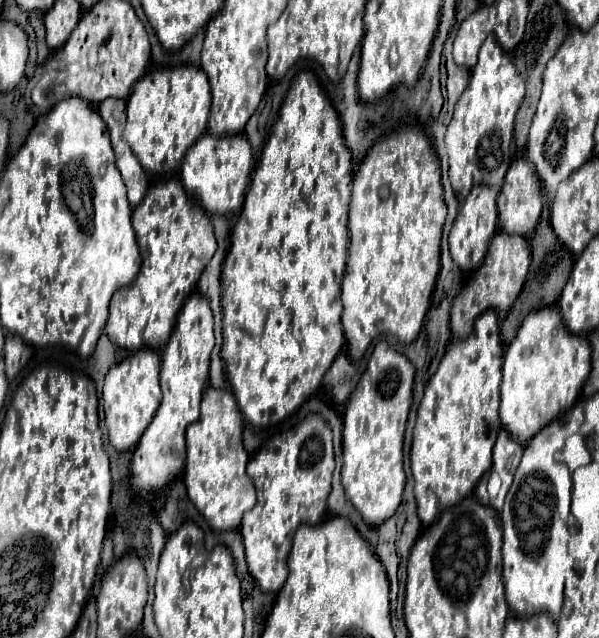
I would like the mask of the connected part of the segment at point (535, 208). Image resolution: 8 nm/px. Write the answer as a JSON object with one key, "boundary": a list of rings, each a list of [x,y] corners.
{"boundary":[[[518,157],[512,161],[502,191],[498,195],[498,217],[500,217],[500,229],[508,235],[530,235],[540,219],[542,213],[542,185],[536,177],[532,163],[526,157]]]}

